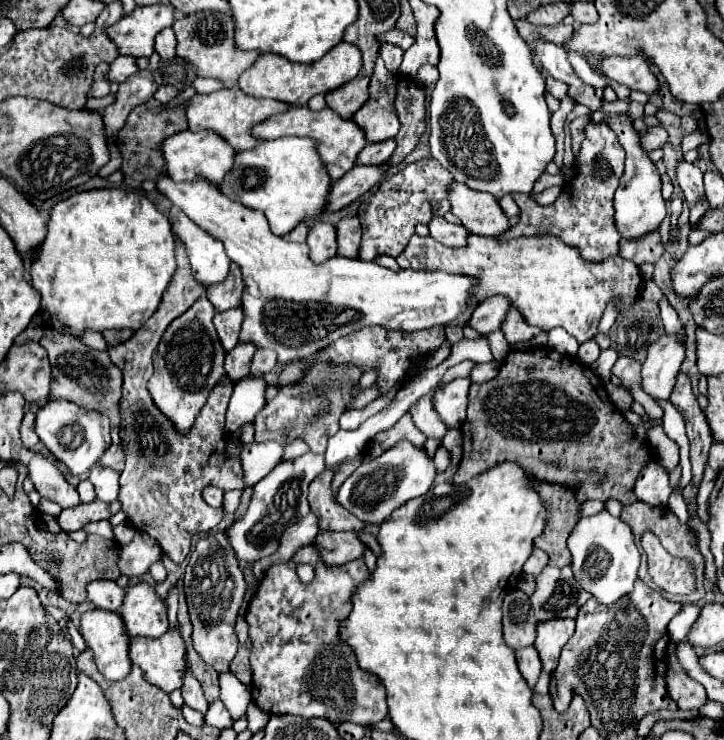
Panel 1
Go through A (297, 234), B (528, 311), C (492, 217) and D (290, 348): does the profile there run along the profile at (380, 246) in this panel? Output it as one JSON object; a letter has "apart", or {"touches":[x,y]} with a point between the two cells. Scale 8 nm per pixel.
{"A":"apart","B":{"touches":[406,245]},"C":{"touches":[447,188]},"D":{"touches":[365,260]}}

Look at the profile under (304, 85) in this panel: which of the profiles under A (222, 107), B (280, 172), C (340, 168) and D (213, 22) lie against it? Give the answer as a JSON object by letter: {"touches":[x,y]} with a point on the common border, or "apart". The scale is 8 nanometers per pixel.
{"A":{"touches":[262,97]},"B":"apart","C":{"touches":[298,106]},"D":{"touches":[246,69]}}

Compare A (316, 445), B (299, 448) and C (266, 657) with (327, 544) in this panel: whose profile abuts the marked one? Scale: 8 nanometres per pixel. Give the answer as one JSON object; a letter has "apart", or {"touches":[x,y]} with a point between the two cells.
{"A":"apart","B":"apart","C":{"touches":[326,564]}}

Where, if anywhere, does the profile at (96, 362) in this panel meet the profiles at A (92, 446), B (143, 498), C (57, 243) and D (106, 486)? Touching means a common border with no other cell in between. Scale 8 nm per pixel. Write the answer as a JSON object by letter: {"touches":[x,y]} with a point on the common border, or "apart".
{"A":{"touches":[90,410]},"B":{"touches":[119,409]},"C":{"touches":[67,332]},"D":{"touches":[108,468]}}

